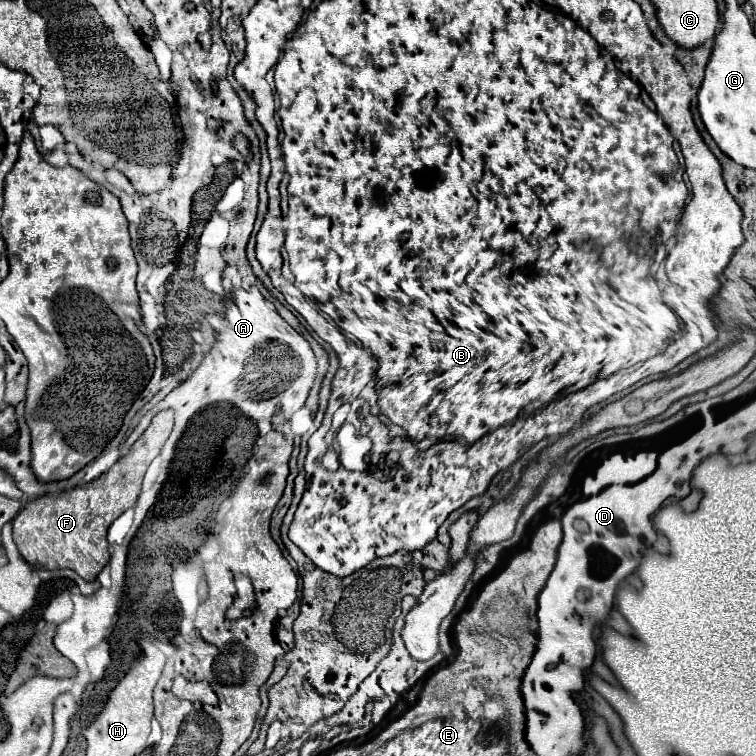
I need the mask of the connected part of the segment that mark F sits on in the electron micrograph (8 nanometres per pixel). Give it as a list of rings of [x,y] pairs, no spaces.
[[[174,410],[158,412],[144,434],[132,444],[126,456],[122,456],[110,470],[92,482],[80,484],[62,494],[46,494],[30,500],[14,518],[14,542],[22,558],[36,564],[42,570],[70,568],[82,578],[94,580],[96,574],[106,566],[110,552],[106,530],[108,526],[128,508],[136,504],[140,484],[148,464],[158,456],[162,444],[172,432]]]

